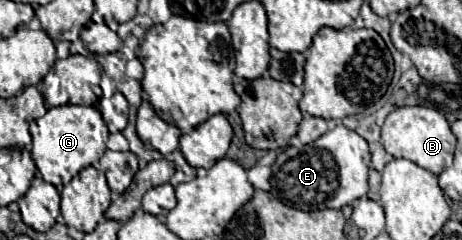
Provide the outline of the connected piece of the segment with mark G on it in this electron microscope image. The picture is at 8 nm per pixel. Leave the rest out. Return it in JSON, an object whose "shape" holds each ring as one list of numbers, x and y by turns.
{"shape":[[61,105,49,109,43,117,29,124,32,137,31,157,38,171,47,183,53,183,61,189,75,173,85,169,87,165,97,165,101,155,105,153,105,143,109,137,109,129,95,107,81,105]]}

